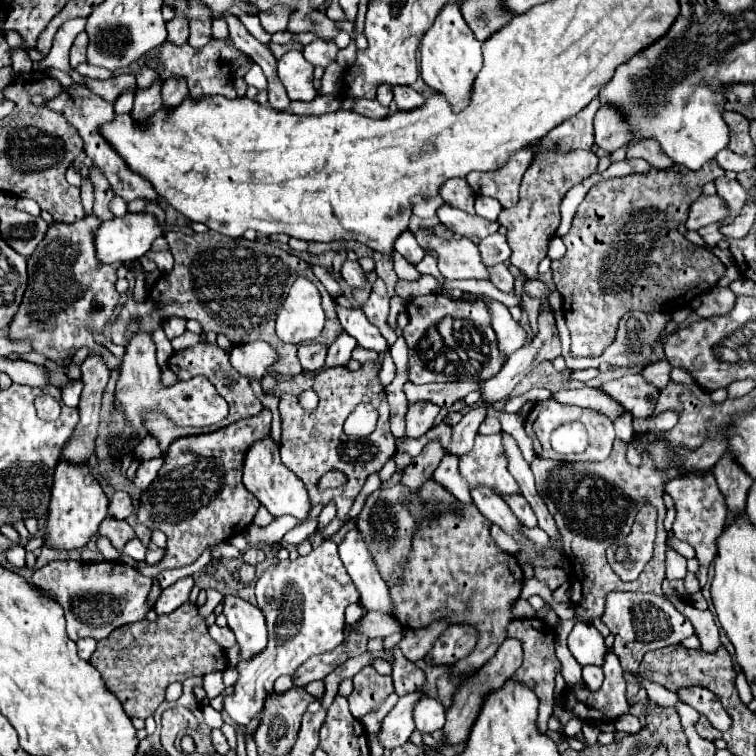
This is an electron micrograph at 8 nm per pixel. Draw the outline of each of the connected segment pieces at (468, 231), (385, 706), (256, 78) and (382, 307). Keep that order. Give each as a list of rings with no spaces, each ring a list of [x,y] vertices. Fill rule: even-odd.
[[[443,205],[437,213],[439,221],[449,227],[455,235],[461,235],[461,237],[487,237],[491,233],[495,233],[499,229],[499,223],[493,223],[493,221],[487,221],[479,215],[467,215],[465,211],[461,209],[455,209],[455,207],[449,207],[449,205]]]
[[[391,693],[391,695],[379,705],[377,711],[371,711],[371,713],[367,713],[367,715],[361,719],[361,723],[363,723],[363,727],[365,727],[365,731],[367,731],[369,735],[373,735],[373,733],[379,731],[381,719],[387,715],[387,711],[393,709],[393,705],[397,703],[397,699],[399,699],[399,697],[397,697],[395,693]]]
[[[253,65],[253,67],[247,71],[245,81],[247,81],[247,85],[253,85],[253,87],[257,87],[257,89],[267,89],[267,77],[265,77],[265,73],[261,71],[259,65]]]
[[[377,279],[373,283],[373,289],[371,289],[369,299],[365,301],[363,313],[367,315],[369,323],[373,323],[381,331],[381,335],[387,339],[389,345],[393,345],[397,341],[395,331],[387,323],[387,317],[389,317],[389,293],[387,293],[385,283],[381,279]]]

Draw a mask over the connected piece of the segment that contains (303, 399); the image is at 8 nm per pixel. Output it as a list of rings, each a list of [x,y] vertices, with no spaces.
[[[307,389],[307,391],[299,393],[299,395],[297,395],[297,399],[299,399],[299,405],[303,407],[303,411],[305,411],[305,413],[313,413],[313,411],[317,409],[317,403],[319,403],[319,399],[317,399],[315,391]]]

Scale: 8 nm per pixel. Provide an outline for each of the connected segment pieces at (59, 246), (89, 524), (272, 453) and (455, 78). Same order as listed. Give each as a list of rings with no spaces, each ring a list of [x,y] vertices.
[[[95,215],[71,225],[55,223],[37,245],[37,251],[27,259],[29,285],[15,317],[11,319],[7,337],[11,341],[29,341],[33,351],[45,355],[55,365],[65,365],[65,361],[69,361],[81,347],[87,347],[91,353],[99,353],[110,370],[121,367],[122,361],[93,337],[93,333],[105,331],[105,325],[115,313],[119,303],[115,281],[117,269],[121,267],[121,263],[109,267],[97,263],[91,233],[93,227],[99,225],[101,221]]]
[[[59,461],[55,469],[55,483],[51,491],[49,519],[47,519],[47,537],[45,543],[53,549],[77,549],[83,547],[95,533],[99,523],[107,517],[109,499],[105,497],[99,481],[91,473],[89,465],[73,465]]]
[[[271,435],[255,441],[247,451],[245,451],[245,461],[243,461],[243,485],[267,507],[267,511],[273,517],[281,515],[293,515],[297,519],[305,519],[311,505],[307,499],[307,489],[301,483],[301,479],[283,465],[279,457],[279,445]]]
[[[447,3],[437,13],[429,31],[425,31],[419,39],[419,53],[421,53],[423,81],[431,89],[443,93],[453,103],[453,111],[461,111],[461,107],[465,107],[469,99],[473,79],[481,71],[483,57],[481,57],[481,43],[475,39],[473,31],[465,23],[457,3]]]

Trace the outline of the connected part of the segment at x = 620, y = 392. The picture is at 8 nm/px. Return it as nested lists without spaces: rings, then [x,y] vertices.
[[[639,373],[603,383],[601,389],[605,389],[613,399],[617,399],[633,417],[649,417],[659,395],[659,391],[653,385],[645,383]]]

